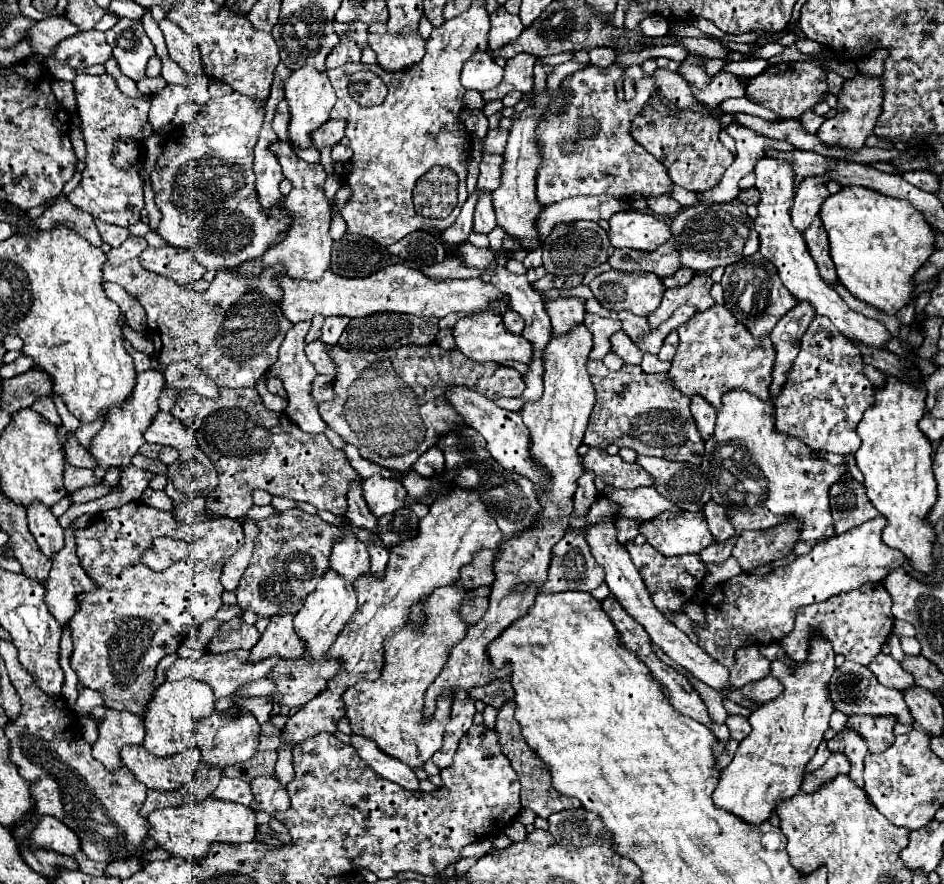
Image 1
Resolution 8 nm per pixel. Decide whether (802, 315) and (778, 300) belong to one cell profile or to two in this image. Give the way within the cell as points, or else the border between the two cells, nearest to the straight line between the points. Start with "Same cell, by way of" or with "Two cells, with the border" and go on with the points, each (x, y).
Two cells, with the border (769, 336), (774, 330), (776, 323), (784, 315), (789, 314), (799, 302)

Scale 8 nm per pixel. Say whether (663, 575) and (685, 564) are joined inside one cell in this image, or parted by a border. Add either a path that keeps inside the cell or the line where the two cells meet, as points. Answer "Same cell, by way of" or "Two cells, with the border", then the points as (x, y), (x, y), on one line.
Same cell, by way of (674, 570)

